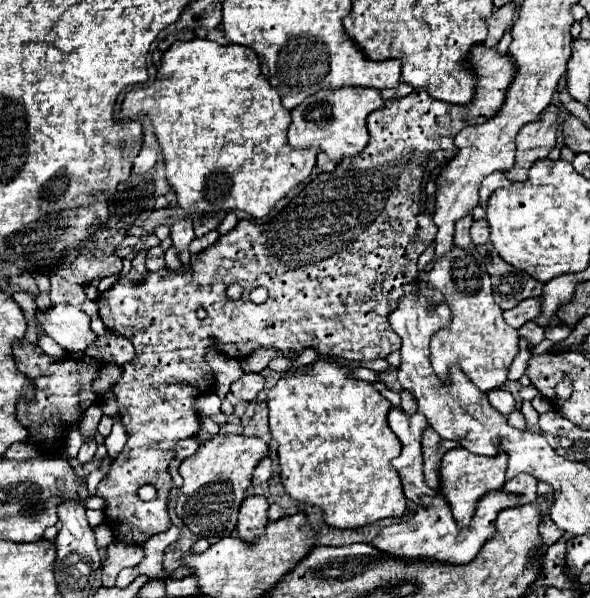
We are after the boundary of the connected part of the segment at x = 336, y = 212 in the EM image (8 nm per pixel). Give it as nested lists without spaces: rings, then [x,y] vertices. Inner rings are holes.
[[[475,44],[469,56],[479,76],[473,104],[443,104],[433,100],[425,90],[413,90],[405,98],[387,100],[385,108],[379,108],[367,116],[369,144],[365,150],[353,158],[341,160],[341,166],[337,166],[333,172],[317,174],[311,182],[303,182],[293,188],[281,200],[285,204],[279,204],[275,220],[261,226],[249,220],[241,220],[229,234],[221,236],[217,244],[201,252],[197,258],[191,258],[191,270],[185,272],[173,272],[167,268],[149,272],[145,268],[145,252],[141,252],[133,258],[131,272],[119,278],[107,292],[99,294],[97,306],[101,320],[111,332],[129,338],[137,354],[133,362],[121,368],[123,374],[113,386],[113,394],[117,396],[121,410],[121,420],[129,434],[129,476],[107,476],[105,490],[97,490],[97,496],[105,498],[107,526],[113,530],[117,542],[127,546],[141,546],[147,538],[165,532],[171,526],[167,514],[167,498],[173,482],[167,468],[173,460],[173,446],[177,440],[191,438],[195,432],[199,432],[199,418],[197,410],[193,408],[193,400],[195,396],[211,390],[213,374],[205,362],[207,348],[217,346],[231,358],[245,358],[257,346],[273,346],[281,352],[297,354],[305,346],[313,346],[319,354],[329,354],[351,362],[385,358],[401,348],[401,338],[391,330],[387,322],[387,314],[391,310],[389,302],[397,300],[401,294],[413,288],[413,280],[417,278],[417,258],[431,244],[437,228],[433,222],[429,222],[429,240],[421,236],[421,240],[409,240],[409,244],[405,244],[405,236],[397,236],[397,204],[413,200],[413,204],[425,212],[425,170],[433,170],[455,156],[457,146],[453,144],[453,138],[467,124],[477,124],[483,116],[487,116],[487,120],[497,116],[517,74],[513,58],[509,54],[501,54],[495,46],[485,48],[485,44]],[[385,204],[389,204],[389,220],[381,220],[377,228],[369,228]],[[229,284],[239,284],[243,288],[243,296],[239,300],[229,300],[225,292]],[[255,286],[265,286],[269,290],[265,304],[253,304],[249,300],[249,292]],[[197,308],[207,310],[205,320],[195,316]],[[143,484],[153,484],[159,498],[153,502],[139,500],[137,488]]]

